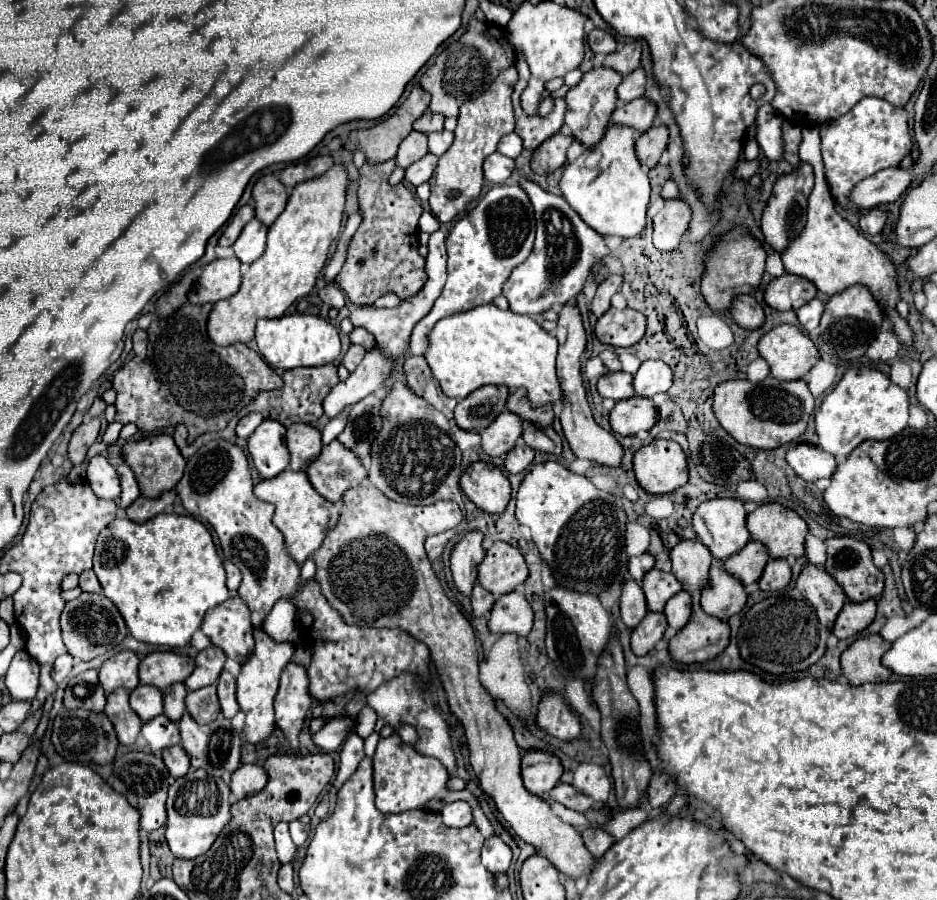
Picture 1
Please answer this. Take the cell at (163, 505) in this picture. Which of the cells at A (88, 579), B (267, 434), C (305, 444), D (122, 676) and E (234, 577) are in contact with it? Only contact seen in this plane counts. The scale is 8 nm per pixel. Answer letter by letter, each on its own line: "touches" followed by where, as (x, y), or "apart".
A: apart
B: apart
C: apart
D: apart
E: apart

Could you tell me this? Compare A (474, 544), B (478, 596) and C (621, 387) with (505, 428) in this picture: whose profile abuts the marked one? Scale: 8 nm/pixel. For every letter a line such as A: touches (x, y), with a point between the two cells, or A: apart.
A: apart
B: apart
C: apart

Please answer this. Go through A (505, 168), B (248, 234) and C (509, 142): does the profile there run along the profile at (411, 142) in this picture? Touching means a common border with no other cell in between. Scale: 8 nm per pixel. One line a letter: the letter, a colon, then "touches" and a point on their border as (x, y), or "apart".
A: apart
B: apart
C: apart

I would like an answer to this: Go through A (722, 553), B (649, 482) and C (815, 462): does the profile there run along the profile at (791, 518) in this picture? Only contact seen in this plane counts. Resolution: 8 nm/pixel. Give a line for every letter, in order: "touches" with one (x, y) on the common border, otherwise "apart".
A: touches (747, 528)
B: apart
C: apart

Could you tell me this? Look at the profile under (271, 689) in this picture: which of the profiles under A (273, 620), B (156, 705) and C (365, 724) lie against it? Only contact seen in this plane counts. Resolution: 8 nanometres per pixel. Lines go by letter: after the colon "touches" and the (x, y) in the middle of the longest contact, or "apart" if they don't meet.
A: touches (276, 640)
B: apart
C: apart

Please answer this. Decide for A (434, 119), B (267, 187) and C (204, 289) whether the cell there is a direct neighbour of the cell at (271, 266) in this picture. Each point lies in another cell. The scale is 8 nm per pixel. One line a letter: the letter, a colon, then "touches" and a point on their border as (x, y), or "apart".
A: apart
B: touches (283, 210)
C: touches (234, 294)

